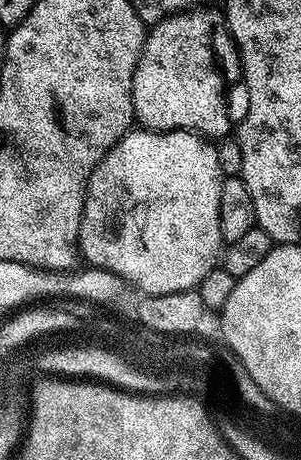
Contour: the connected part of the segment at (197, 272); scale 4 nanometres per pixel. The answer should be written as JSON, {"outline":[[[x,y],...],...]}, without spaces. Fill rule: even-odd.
{"outline":[[[132,129],[123,136],[113,149],[93,169],[87,182],[87,196],[83,206],[83,220],[79,230],[78,254],[87,258],[86,262],[93,267],[100,267],[106,271],[117,273],[123,278],[124,284],[133,286],[143,295],[160,295],[161,293],[181,293],[198,288],[199,282],[216,270],[217,260],[224,246],[224,239],[219,220],[219,206],[221,205],[221,189],[225,180],[221,173],[221,165],[217,161],[218,146],[208,141],[204,136],[195,134],[194,131],[149,131],[146,129]]]}

